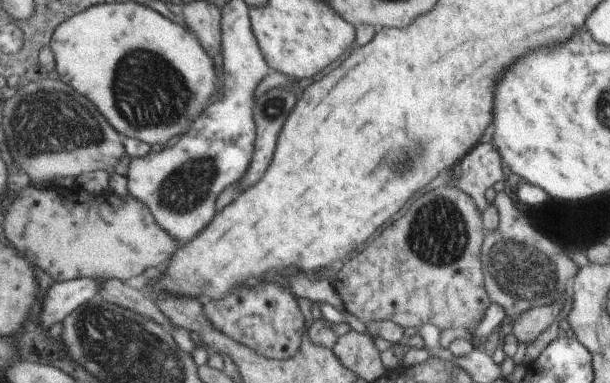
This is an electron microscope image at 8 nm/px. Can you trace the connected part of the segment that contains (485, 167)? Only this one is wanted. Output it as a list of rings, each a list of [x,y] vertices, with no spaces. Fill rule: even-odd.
[[[479,143],[459,161],[459,169],[459,179],[453,180],[450,177],[451,187],[469,194],[479,209],[484,211],[489,206],[485,200],[485,191],[502,180],[503,171],[498,152],[491,143]]]

